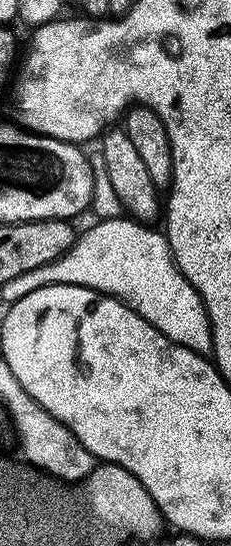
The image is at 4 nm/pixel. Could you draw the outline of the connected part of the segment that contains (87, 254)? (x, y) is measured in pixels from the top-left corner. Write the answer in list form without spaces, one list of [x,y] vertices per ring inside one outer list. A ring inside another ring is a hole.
[[[130,217],[123,219],[107,219],[96,225],[92,231],[78,236],[75,248],[56,263],[45,265],[41,269],[33,269],[25,280],[26,293],[37,293],[37,289],[46,287],[84,287],[90,291],[97,291],[104,297],[110,297],[124,303],[131,310],[136,311],[149,325],[153,325],[169,341],[189,349],[193,353],[204,357],[215,354],[213,345],[213,329],[209,321],[207,307],[203,298],[193,289],[193,285],[179,272],[175,258],[171,256],[171,247],[167,244],[167,236],[162,230],[154,231],[151,225],[144,225]]]

